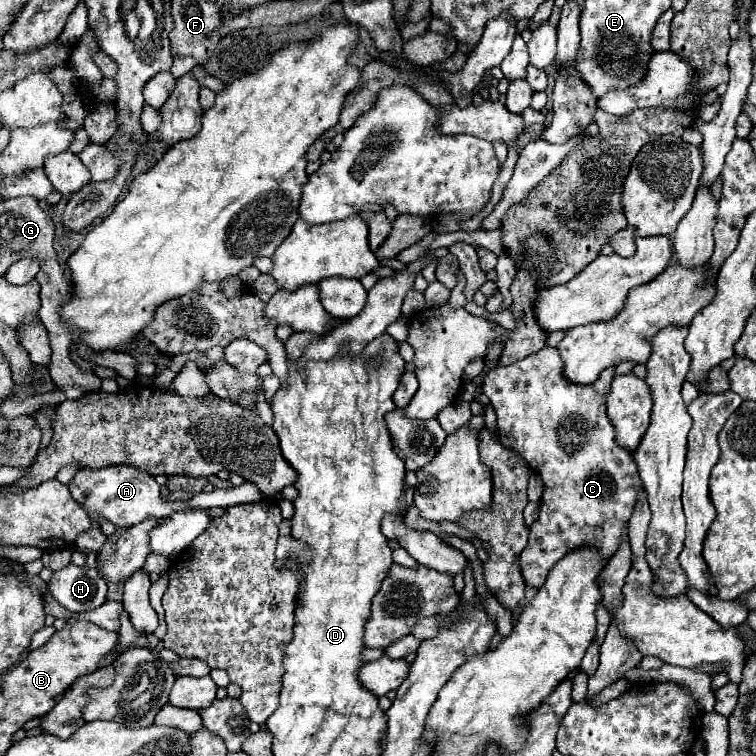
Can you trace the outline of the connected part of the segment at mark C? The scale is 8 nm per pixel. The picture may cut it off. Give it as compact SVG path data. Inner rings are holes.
M543 347L539 353L533 353L507 367L499 365L483 379L483 393L489 397L497 413L497 431L501 443L519 453L545 485L539 517L531 525L529 545L521 553L521 573L525 583L535 589L545 583L551 567L579 545L595 545L605 557L611 557L619 547L623 525L633 515L641 479L637 477L633 453L615 443L615 433L605 413L605 397L611 389L611 381L613 367L605 369L605 373L601 373L593 385L577 387L567 379L563 381L563 361L555 347Z

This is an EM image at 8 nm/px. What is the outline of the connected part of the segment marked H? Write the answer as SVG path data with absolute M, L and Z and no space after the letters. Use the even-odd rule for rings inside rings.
M67 565L49 579L49 593L69 611L85 613L105 603L107 583L97 569Z

